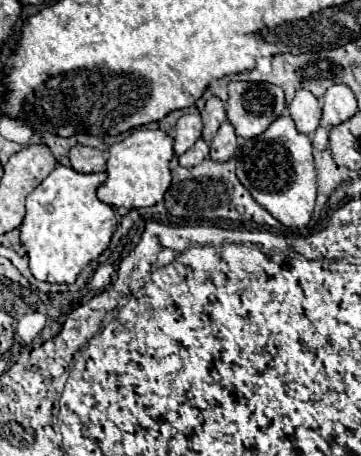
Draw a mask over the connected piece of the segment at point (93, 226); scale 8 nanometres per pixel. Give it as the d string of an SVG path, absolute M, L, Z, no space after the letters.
M58 164L48 178L26 196L26 216L20 226L20 240L28 252L30 272L36 280L74 284L82 268L108 248L120 214L116 208L96 198L96 188L104 180L104 172L80 174L70 166Z

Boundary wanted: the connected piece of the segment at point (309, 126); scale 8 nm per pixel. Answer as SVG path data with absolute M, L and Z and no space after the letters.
M308 90L296 92L294 100L288 104L288 114L296 124L296 130L300 134L312 136L314 130L320 126L320 116L322 116L322 106L316 96Z

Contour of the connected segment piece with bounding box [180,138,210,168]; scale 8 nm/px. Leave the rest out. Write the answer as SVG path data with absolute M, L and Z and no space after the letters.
M200 138L200 140L196 140L196 144L190 148L190 150L186 150L182 156L180 156L180 164L184 166L184 168L192 168L192 166L196 166L196 164L200 164L206 156L208 156L208 144Z

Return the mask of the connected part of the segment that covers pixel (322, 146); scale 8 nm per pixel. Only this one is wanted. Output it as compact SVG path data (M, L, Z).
M320 126L320 128L316 130L316 134L312 136L312 146L314 146L316 150L326 150L326 148L328 148L328 130L326 130L324 126Z

